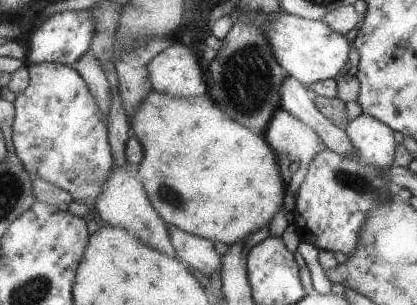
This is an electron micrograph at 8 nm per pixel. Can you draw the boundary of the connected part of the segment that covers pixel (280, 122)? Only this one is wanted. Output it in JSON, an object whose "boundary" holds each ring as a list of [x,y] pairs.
{"boundary":[[[283,106],[270,121],[264,137],[278,153],[278,157],[279,153],[287,152],[291,158],[290,162],[300,162],[298,171],[287,187],[288,197],[295,199],[305,181],[308,165],[320,151],[327,148],[327,145],[311,126],[291,115]]]}

